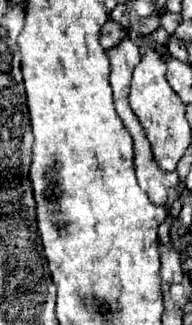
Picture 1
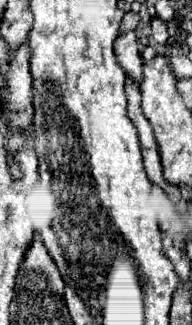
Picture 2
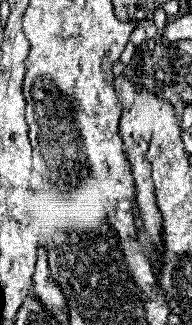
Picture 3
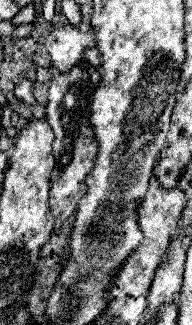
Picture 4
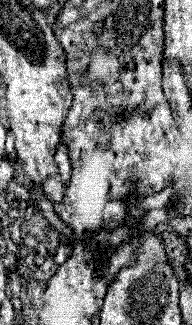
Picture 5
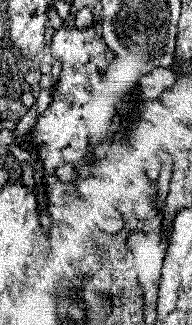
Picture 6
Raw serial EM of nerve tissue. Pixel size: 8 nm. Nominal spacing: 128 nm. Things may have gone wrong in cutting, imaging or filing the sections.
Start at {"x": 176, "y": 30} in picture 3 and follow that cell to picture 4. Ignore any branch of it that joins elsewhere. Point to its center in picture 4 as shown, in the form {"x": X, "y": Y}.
{"x": 1, "y": 3}

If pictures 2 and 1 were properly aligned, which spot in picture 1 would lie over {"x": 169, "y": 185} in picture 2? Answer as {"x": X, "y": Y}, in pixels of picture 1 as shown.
{"x": 158, "y": 186}

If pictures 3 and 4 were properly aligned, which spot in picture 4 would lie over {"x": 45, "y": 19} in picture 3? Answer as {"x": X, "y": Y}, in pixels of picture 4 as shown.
{"x": 161, "y": 6}

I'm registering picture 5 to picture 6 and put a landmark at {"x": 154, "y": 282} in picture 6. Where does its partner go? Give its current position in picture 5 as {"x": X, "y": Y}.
{"x": 172, "y": 55}

